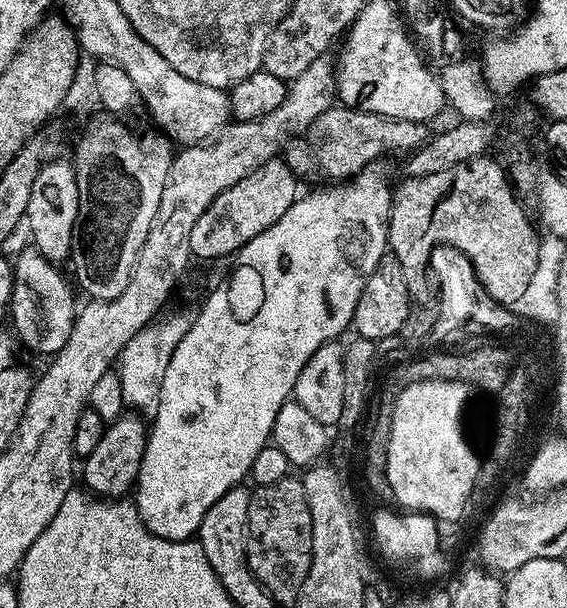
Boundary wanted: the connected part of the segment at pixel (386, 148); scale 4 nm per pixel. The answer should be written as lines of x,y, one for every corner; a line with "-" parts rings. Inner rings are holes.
336,104
312,123
309,140
315,151
318,166
331,179
351,179
367,165
374,165
386,153
399,153
402,149
414,150
424,145
429,136
428,126
421,121
397,119
389,115
377,115
358,107

